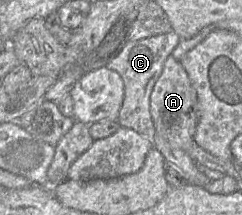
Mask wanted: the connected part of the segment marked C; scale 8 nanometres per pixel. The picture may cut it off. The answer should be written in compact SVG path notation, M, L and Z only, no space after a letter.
M173 31L137 41L129 41L121 52L105 66L116 71L124 84L123 103L117 122L124 128L133 129L151 143L156 129L150 114L150 95L162 73L166 59L180 41L181 38Z

